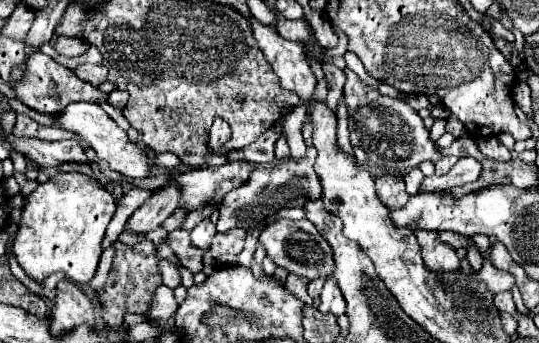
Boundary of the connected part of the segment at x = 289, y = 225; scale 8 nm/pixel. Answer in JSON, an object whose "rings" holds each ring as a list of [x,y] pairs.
{"rings":[[[280,219],[276,223],[270,223],[262,231],[260,243],[266,247],[268,257],[276,265],[288,269],[290,273],[296,273],[296,275],[302,275],[308,279],[316,279],[320,275],[332,275],[334,273],[334,259],[332,259],[330,245],[326,243],[326,239],[322,239],[322,235],[316,231],[316,227],[308,219],[300,219],[300,221]]]}

